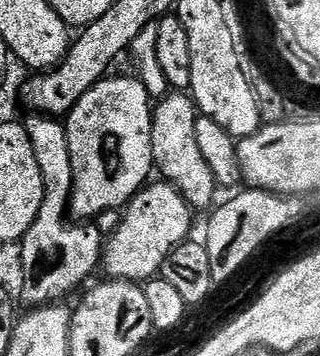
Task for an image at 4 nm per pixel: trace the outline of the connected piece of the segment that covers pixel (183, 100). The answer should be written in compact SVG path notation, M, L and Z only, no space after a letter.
M170 92L153 107L152 115L152 156L157 173L177 188L191 211L209 211L215 205L214 190L219 189L219 184L196 145L196 120L200 114L193 97L186 92Z

